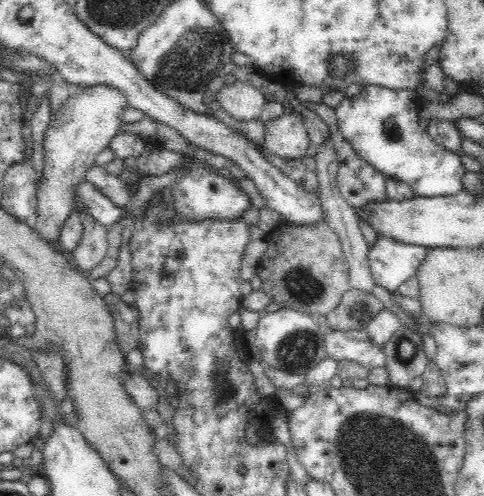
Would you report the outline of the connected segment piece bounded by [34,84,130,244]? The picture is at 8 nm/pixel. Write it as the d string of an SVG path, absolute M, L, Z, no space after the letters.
M96 84L84 87L84 90L72 97L68 97L62 106L54 113L51 113L50 122L43 136L44 148L44 180L37 182L37 221L34 229L47 241L55 244L60 236L60 228L66 220L66 216L74 208L74 192L78 182L85 180L86 170L92 166L96 156L100 151L108 146L110 139L119 131L123 123L122 114L130 106L127 104L126 97L116 88L104 84Z

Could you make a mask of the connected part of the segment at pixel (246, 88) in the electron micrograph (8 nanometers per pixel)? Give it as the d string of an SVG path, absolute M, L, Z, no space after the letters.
M235 81L224 85L216 96L224 114L228 114L237 121L251 121L260 118L265 95L247 82Z

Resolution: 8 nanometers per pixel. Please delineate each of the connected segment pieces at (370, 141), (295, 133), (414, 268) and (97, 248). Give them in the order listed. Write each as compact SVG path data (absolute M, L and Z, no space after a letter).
M364 85L360 93L350 98L342 98L338 106L333 107L337 128L342 137L352 145L355 153L370 163L384 176L401 180L412 188L417 196L439 197L458 194L464 190L462 176L467 170L462 164L460 154L454 153L437 144L428 135L426 128L418 125L418 102L415 90L392 90L384 86Z
M294 112L264 121L264 145L270 152L287 159L306 155L309 136L302 117Z
M377 237L376 243L368 251L370 269L376 286L381 286L390 293L397 290L403 283L417 274L426 252L428 252L428 248L425 246L402 244L394 239Z
M80 211L79 215L84 225L84 234L78 246L72 251L72 258L76 262L76 267L80 268L80 272L88 276L107 254L107 227L94 221L86 211Z

